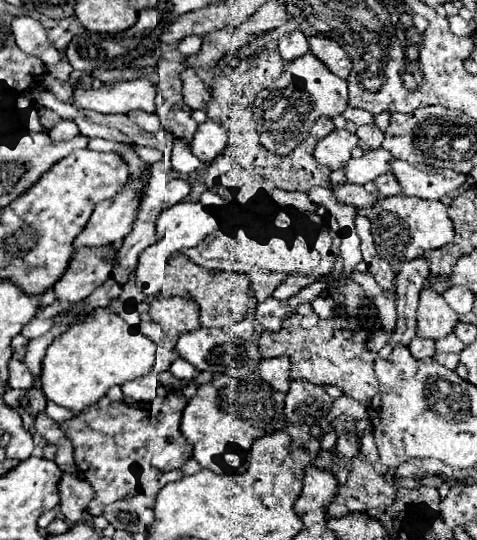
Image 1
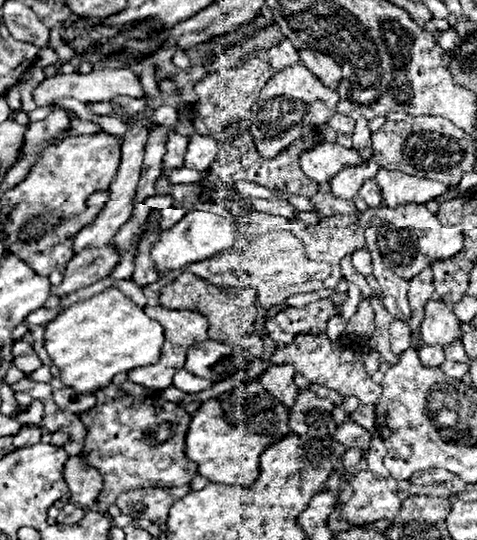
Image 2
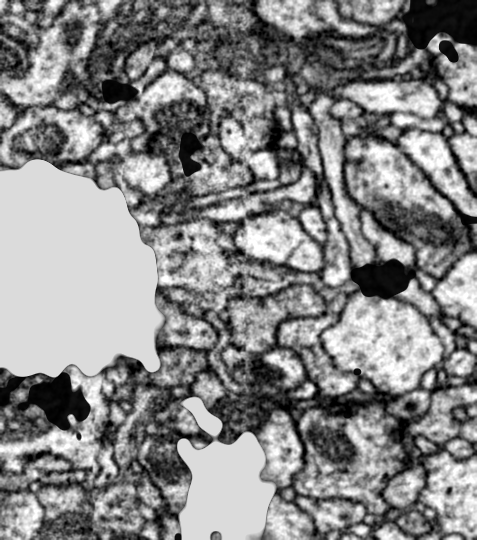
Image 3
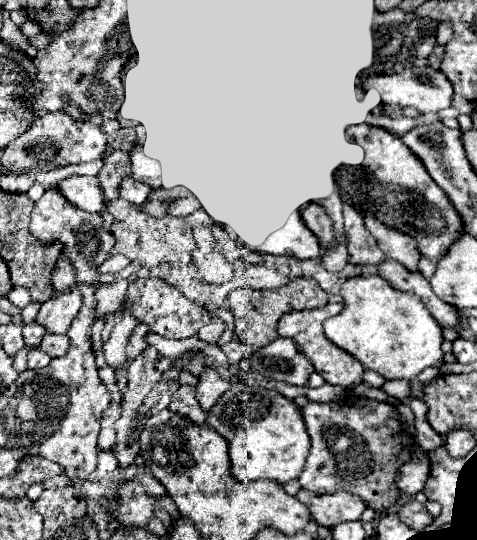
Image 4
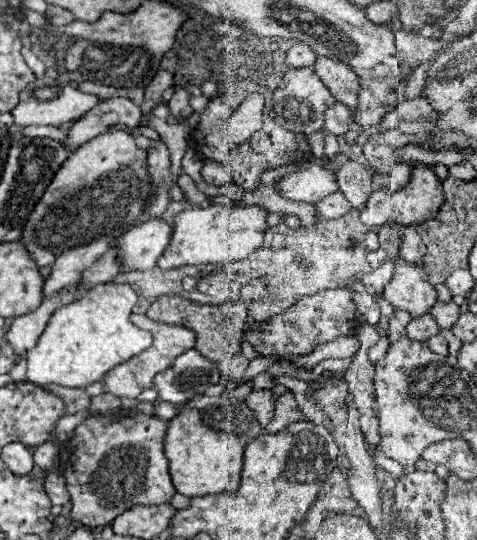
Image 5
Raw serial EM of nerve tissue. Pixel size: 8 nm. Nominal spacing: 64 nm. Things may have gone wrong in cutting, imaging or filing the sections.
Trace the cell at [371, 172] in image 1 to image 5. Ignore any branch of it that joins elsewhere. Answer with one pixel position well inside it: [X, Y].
[332, 208]

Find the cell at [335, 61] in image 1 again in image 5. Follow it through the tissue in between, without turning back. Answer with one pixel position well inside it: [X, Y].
[344, 85]

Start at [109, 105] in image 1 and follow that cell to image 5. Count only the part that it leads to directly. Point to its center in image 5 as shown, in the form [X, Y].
[46, 102]

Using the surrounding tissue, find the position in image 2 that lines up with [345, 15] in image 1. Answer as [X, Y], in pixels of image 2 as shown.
[335, 27]

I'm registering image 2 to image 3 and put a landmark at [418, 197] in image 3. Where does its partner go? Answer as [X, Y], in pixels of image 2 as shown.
[47, 187]

